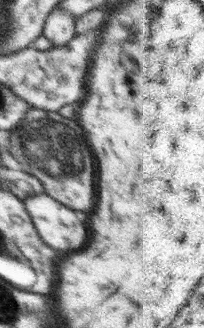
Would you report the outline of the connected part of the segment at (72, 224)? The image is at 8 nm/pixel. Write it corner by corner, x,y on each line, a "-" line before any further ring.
44,193
28,197
23,202
40,239
48,247
58,251
76,251
88,241
88,215
86,223
82,221
80,225
80,211
76,213

